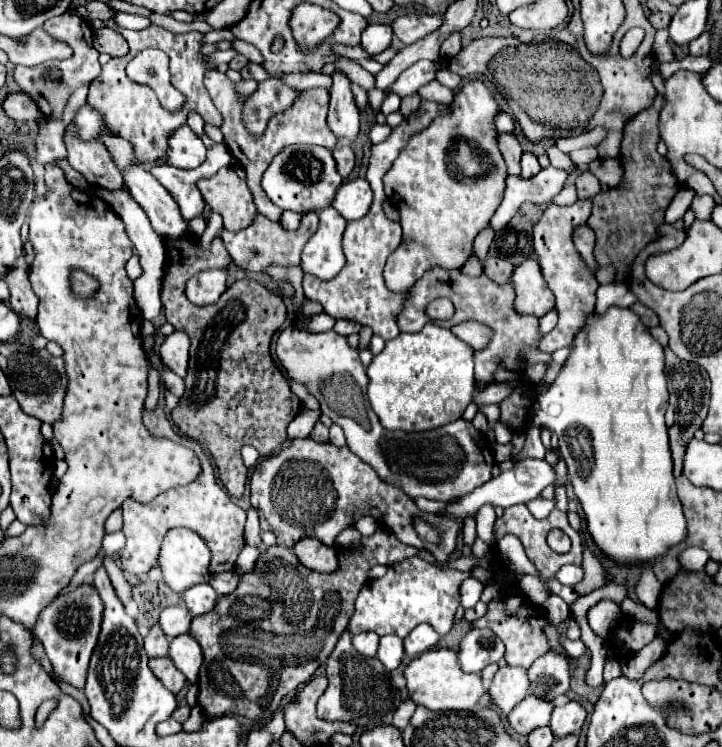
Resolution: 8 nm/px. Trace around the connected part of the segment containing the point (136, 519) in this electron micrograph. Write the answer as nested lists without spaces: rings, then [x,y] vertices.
[[[156,406],[154,410],[146,410],[144,408],[144,426],[152,432],[152,434],[166,434],[170,440],[180,442],[188,448],[192,448],[200,462],[204,472],[200,474],[200,478],[186,486],[186,488],[174,488],[168,490],[164,494],[160,494],[156,500],[152,500],[150,504],[138,504],[138,502],[124,502],[122,504],[122,512],[124,512],[124,536],[126,536],[126,546],[120,554],[120,566],[124,572],[128,572],[130,576],[134,576],[132,580],[140,580],[142,574],[148,574],[154,566],[156,566],[156,540],[162,540],[166,536],[168,530],[176,528],[176,526],[188,526],[190,530],[194,530],[196,534],[200,534],[208,546],[212,548],[212,557],[210,562],[210,574],[218,574],[218,572],[232,572],[236,558],[244,546],[244,522],[246,522],[246,512],[236,506],[230,496],[216,484],[214,478],[214,468],[208,460],[208,456],[204,454],[202,446],[190,438],[182,438],[178,436],[170,422],[168,416],[164,412],[162,406]]]

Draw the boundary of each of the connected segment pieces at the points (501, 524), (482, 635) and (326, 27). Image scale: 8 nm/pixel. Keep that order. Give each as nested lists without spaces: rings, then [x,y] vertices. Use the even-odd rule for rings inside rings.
[[[524,504],[506,508],[506,510],[504,510],[504,516],[496,520],[496,540],[500,540],[504,534],[514,534],[514,536],[518,536],[518,538],[522,540],[528,558],[536,564],[536,568],[540,570],[540,574],[542,574],[544,578],[554,578],[554,574],[558,572],[558,568],[564,566],[564,564],[582,564],[582,538],[580,538],[580,534],[568,524],[568,516],[566,516],[564,512],[560,512],[560,510],[552,510],[552,514],[550,514],[548,518],[538,520],[538,518],[534,518],[534,516],[530,514],[530,510],[528,510]],[[552,528],[560,528],[560,530],[564,530],[564,532],[570,536],[570,540],[572,540],[570,552],[558,554],[558,552],[554,552],[554,550],[546,544],[546,536],[548,536],[548,532],[550,532]]]
[[[474,628],[464,636],[458,658],[464,672],[480,672],[484,666],[504,658],[504,644],[492,630]]]
[[[300,4],[294,10],[290,26],[292,26],[294,38],[302,46],[302,50],[310,52],[324,38],[332,36],[334,28],[338,26],[338,18],[336,18],[336,14],[332,14],[330,10],[324,10],[320,6]]]

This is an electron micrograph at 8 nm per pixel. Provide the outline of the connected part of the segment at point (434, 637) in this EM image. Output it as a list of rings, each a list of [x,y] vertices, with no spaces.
[[[418,624],[406,638],[404,638],[404,650],[408,656],[416,658],[422,652],[434,648],[438,644],[440,636],[436,634],[436,630],[430,624]]]

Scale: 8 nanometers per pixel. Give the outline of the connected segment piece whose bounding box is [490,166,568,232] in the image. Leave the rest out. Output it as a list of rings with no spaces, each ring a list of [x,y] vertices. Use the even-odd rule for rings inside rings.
[[[554,166],[540,170],[536,176],[528,178],[528,180],[524,180],[520,176],[508,176],[504,200],[490,220],[492,230],[494,232],[502,230],[524,202],[548,204],[562,190],[562,186],[566,184],[566,178],[568,178],[568,174]]]

